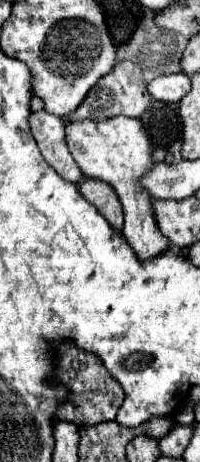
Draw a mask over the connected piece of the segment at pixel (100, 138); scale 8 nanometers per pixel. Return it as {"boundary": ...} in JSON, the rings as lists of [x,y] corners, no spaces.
{"boundary":[[[124,115],[110,117],[106,121],[78,121],[78,123],[68,123],[66,125],[66,139],[72,157],[76,159],[78,167],[86,177],[100,179],[110,183],[124,207],[124,237],[130,243],[130,247],[136,251],[140,259],[150,259],[156,257],[158,253],[168,249],[168,239],[160,233],[156,219],[154,219],[154,209],[152,209],[152,195],[140,185],[140,179],[152,171],[156,165],[154,161],[154,145],[148,141],[148,133],[144,133],[144,125],[140,125],[138,119],[130,119]]]}

